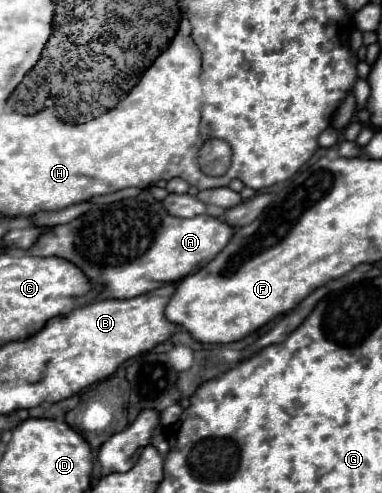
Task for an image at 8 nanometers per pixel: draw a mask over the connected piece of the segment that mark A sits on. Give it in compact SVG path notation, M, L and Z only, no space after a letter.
M122 199L104 207L90 209L88 213L66 225L46 229L42 237L38 237L38 245L34 245L30 253L38 257L60 257L80 267L90 283L102 285L98 299L132 299L152 289L158 289L164 283L176 283L186 275L198 271L200 267L208 265L226 247L232 235L234 229L214 219L212 215L196 215L190 219L182 219L170 215L160 201L146 203L138 199Z

